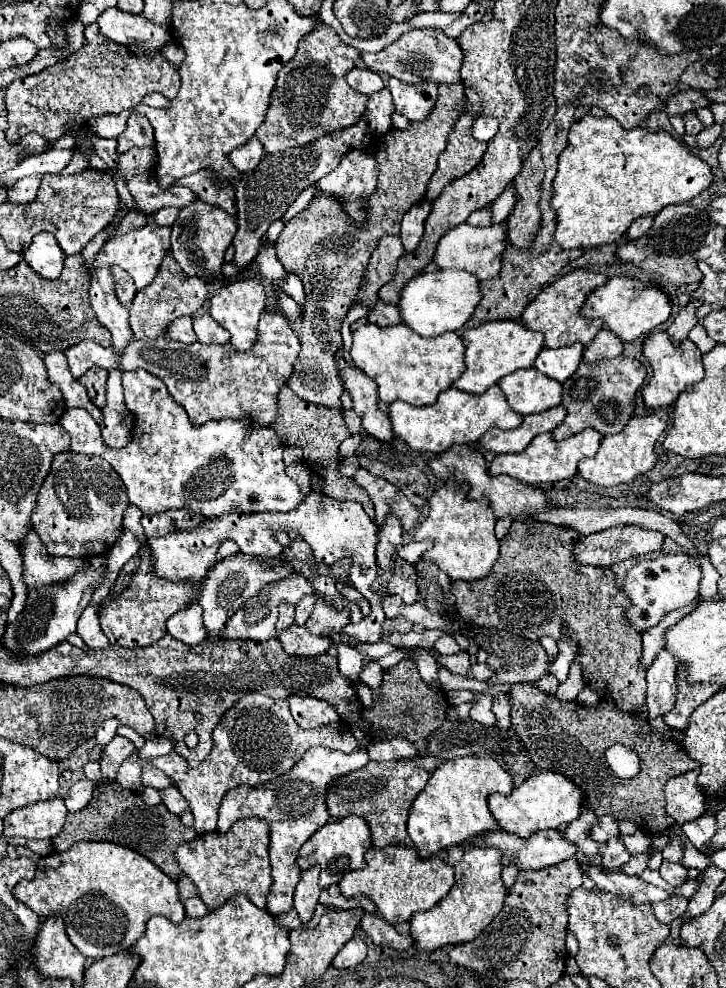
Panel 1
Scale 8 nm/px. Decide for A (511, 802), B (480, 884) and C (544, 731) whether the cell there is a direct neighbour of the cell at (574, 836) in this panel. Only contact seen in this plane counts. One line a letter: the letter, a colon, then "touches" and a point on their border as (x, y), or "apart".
A: touches (574, 820)
B: apart
C: touches (591, 808)

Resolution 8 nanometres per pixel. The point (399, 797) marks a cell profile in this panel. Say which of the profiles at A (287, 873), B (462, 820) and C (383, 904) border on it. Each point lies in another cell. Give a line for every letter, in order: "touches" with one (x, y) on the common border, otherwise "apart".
A: touches (337, 779)
B: touches (412, 804)
C: touches (386, 846)

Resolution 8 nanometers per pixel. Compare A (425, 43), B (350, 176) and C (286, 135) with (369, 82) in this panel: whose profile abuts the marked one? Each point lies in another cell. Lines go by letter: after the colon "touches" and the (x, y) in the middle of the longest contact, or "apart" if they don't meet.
A: touches (372, 70)
B: apart
C: touches (353, 87)

